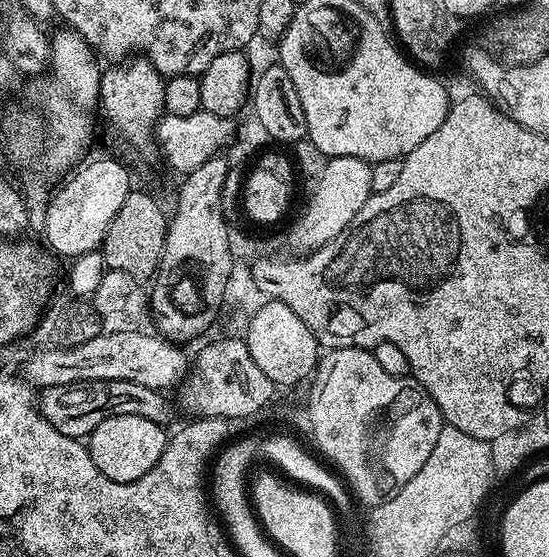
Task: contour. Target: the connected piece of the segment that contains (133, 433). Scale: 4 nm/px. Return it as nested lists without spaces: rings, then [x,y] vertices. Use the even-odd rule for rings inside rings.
[[[117,415],[105,419],[89,438],[93,463],[97,463],[100,471],[114,481],[129,483],[133,479],[141,479],[141,475],[145,475],[161,459],[169,440],[167,432],[164,426],[141,415]]]

